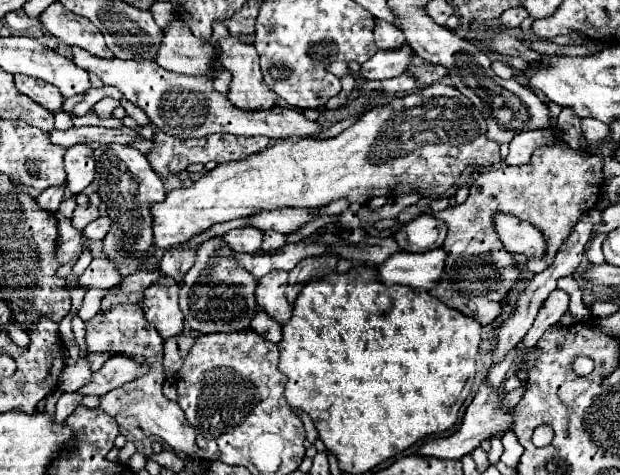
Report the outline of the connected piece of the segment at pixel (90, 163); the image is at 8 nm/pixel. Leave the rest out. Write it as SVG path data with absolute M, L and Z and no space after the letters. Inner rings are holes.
M86 144L68 148L64 156L64 166L68 174L68 180L66 180L68 190L72 194L80 194L94 180L94 174L96 174L92 148Z

